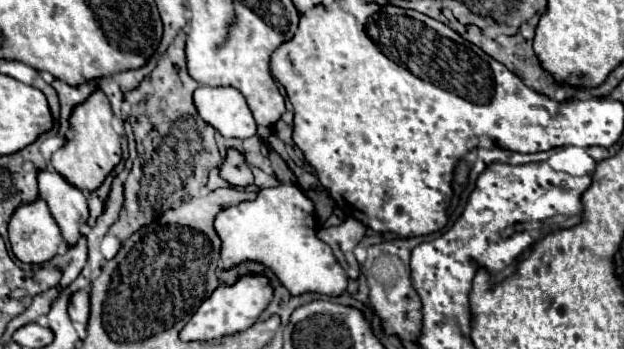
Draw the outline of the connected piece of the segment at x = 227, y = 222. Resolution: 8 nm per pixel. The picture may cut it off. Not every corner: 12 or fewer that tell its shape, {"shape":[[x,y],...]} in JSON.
{"shape":[[292,184],[216,216],[224,270],[266,266],[290,296],[348,278]]}

